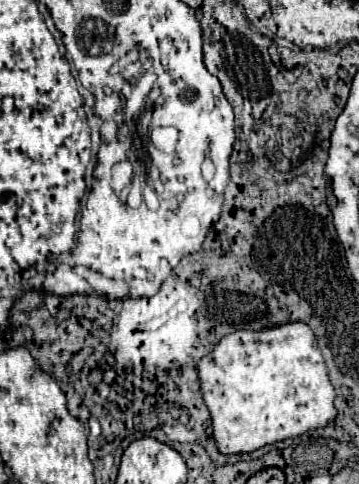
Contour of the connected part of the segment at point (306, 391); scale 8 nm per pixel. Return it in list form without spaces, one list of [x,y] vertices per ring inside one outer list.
[[[284,323],[282,327],[266,327],[262,331],[234,331],[222,337],[210,355],[200,359],[198,377],[204,403],[212,415],[216,449],[222,455],[252,453],[312,429],[328,427],[338,415],[334,407],[336,393],[328,379],[318,337],[306,323]]]

